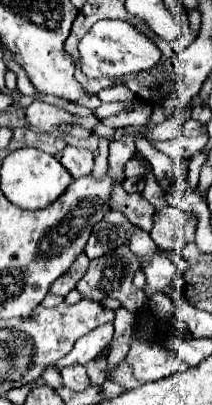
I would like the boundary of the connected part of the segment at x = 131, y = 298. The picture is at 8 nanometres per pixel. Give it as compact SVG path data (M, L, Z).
M121 245L117 247L115 251L99 257L99 259L93 259L87 273L83 275L83 279L77 283L77 291L81 293L81 297L89 299L89 301L103 301L107 297L111 299L117 299L121 301L123 305L127 305L129 311L139 311L141 307L145 307L145 303L149 303L147 295L139 289L133 287L133 275L141 269L141 263L139 259L133 255L133 251L129 249L129 245Z

